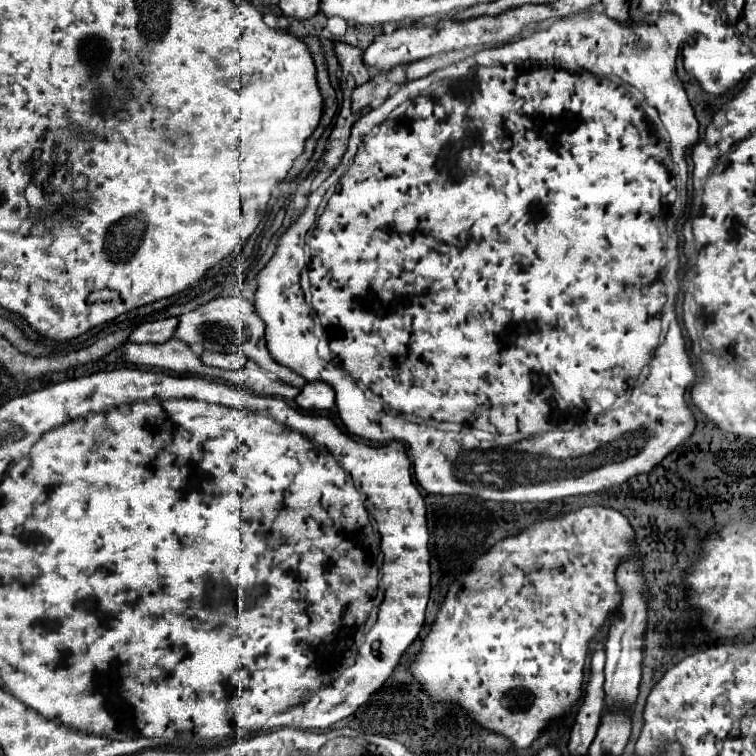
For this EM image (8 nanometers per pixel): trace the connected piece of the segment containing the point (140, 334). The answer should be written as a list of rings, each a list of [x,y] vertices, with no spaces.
[[[165,318],[165,320],[155,320],[155,322],[147,322],[141,324],[139,328],[135,328],[129,336],[131,342],[155,342],[155,344],[163,344],[167,342],[173,332],[177,328],[177,318]]]

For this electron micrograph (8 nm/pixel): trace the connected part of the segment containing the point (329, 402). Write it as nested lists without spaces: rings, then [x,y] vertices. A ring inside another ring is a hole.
[[[309,382],[295,398],[301,410],[329,410],[335,406],[335,392],[325,382]]]

